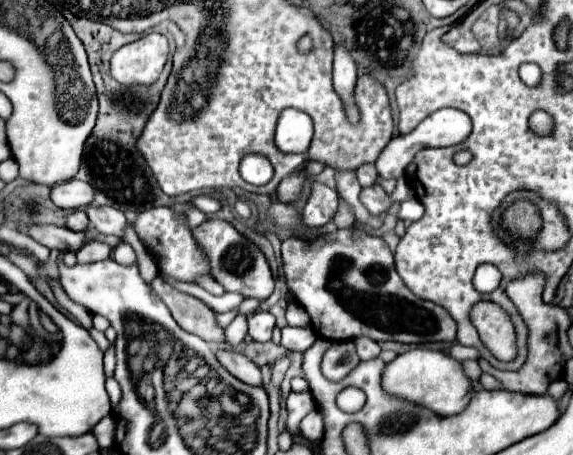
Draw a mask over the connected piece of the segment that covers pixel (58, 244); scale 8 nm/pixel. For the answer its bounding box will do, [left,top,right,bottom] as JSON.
[27,226,87,252]

